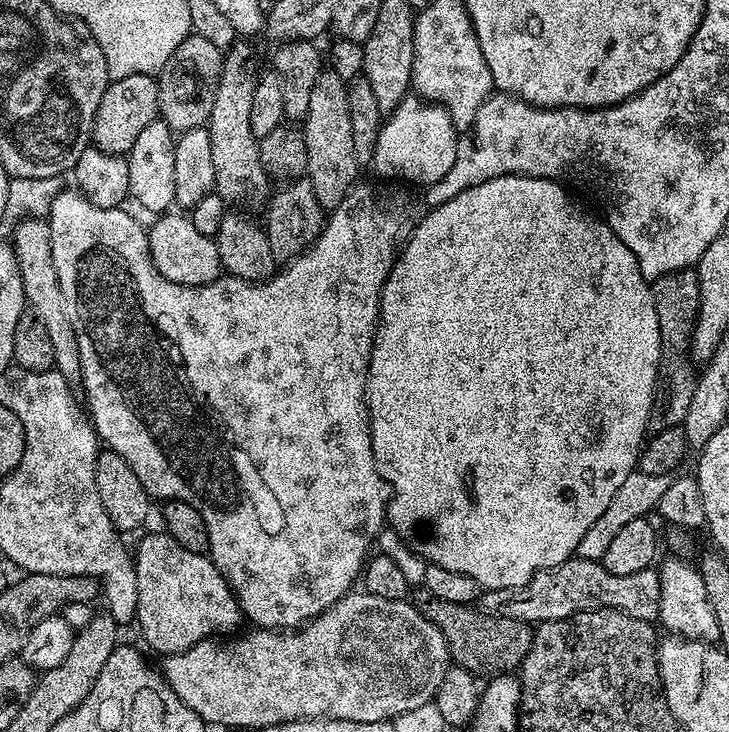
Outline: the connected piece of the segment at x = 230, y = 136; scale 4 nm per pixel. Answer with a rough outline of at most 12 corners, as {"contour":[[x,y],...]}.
{"contour":[[224,52],[206,125],[225,205],[267,205],[270,177],[250,130],[256,56]]}

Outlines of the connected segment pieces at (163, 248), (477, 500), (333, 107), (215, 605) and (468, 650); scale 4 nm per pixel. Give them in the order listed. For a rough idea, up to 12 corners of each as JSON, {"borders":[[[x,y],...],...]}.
{"borders":[[[176,210],[157,215],[148,249],[162,278],[220,279],[213,237]],[[554,180],[428,208],[368,363],[387,519],[481,589],[576,556],[660,374]],[[321,70],[302,122],[321,208],[357,183],[348,85]],[[141,538],[135,623],[159,654],[242,624],[205,553]],[[443,601],[412,602],[438,626],[451,663],[473,674],[515,673],[533,625]]]}

